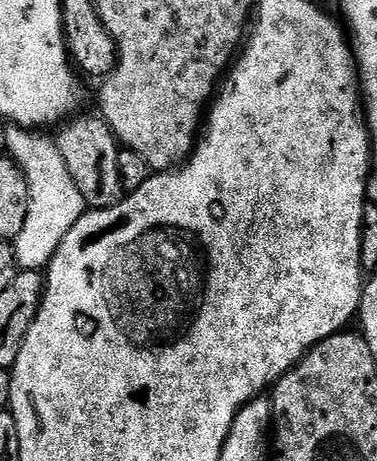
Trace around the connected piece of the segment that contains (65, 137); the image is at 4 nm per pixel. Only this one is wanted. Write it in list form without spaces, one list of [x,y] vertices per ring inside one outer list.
[[[100,115],[80,116],[70,119],[60,129],[62,132],[56,133],[57,149],[63,154],[63,162],[67,162],[67,170],[71,170],[71,178],[75,178],[75,186],[79,186],[79,194],[83,194],[86,205],[90,209],[113,208],[127,195],[119,168],[122,149]]]

